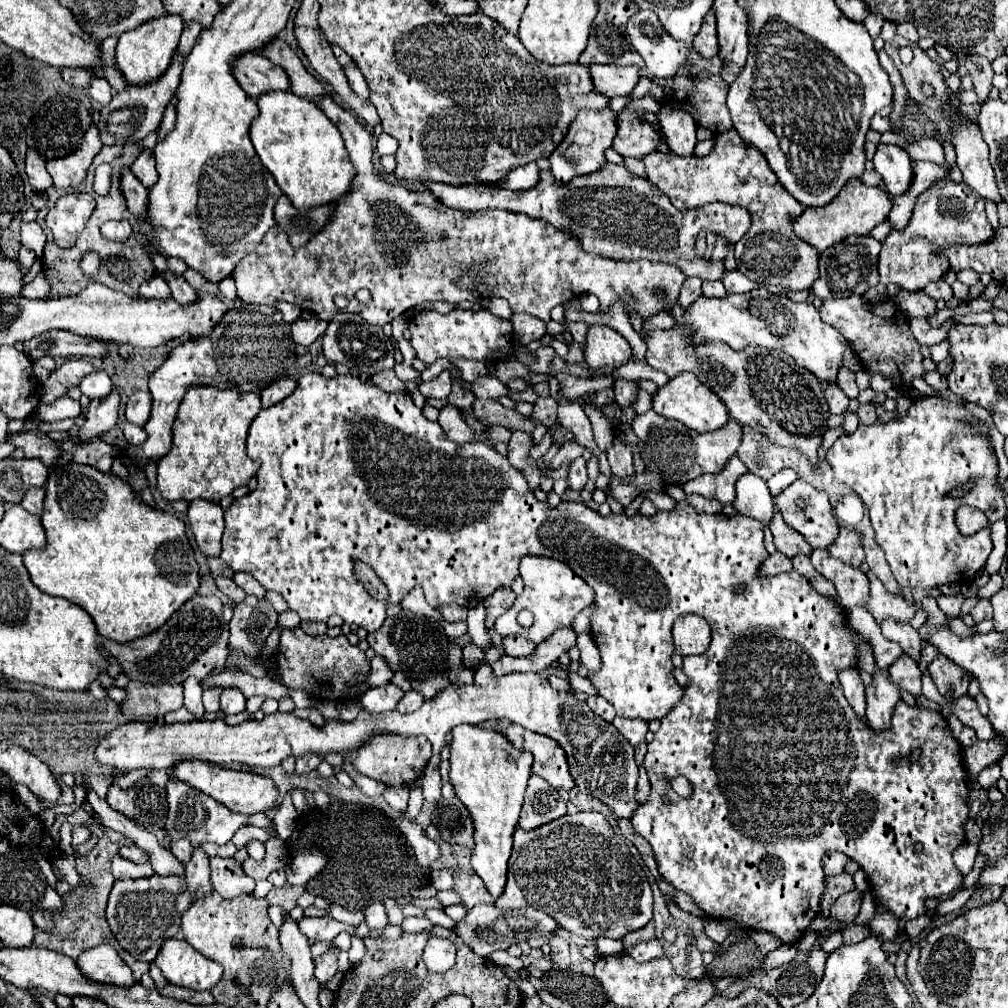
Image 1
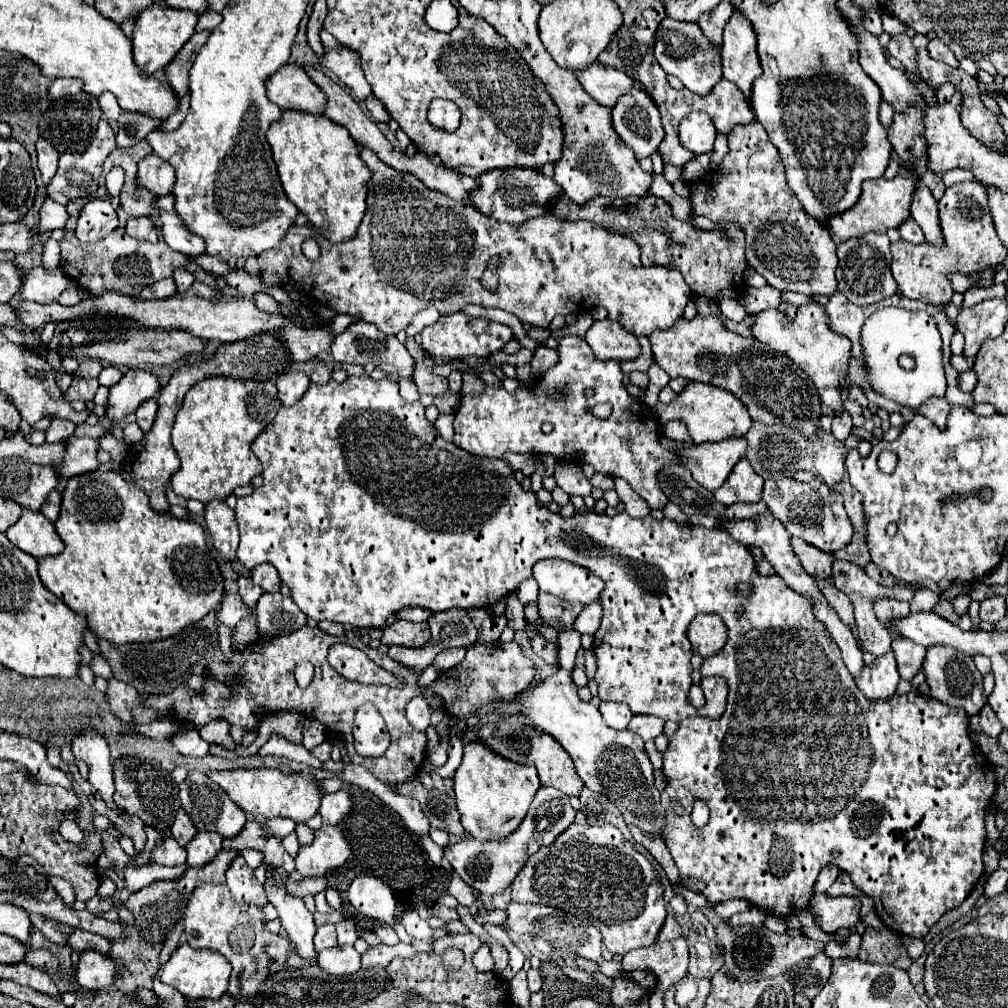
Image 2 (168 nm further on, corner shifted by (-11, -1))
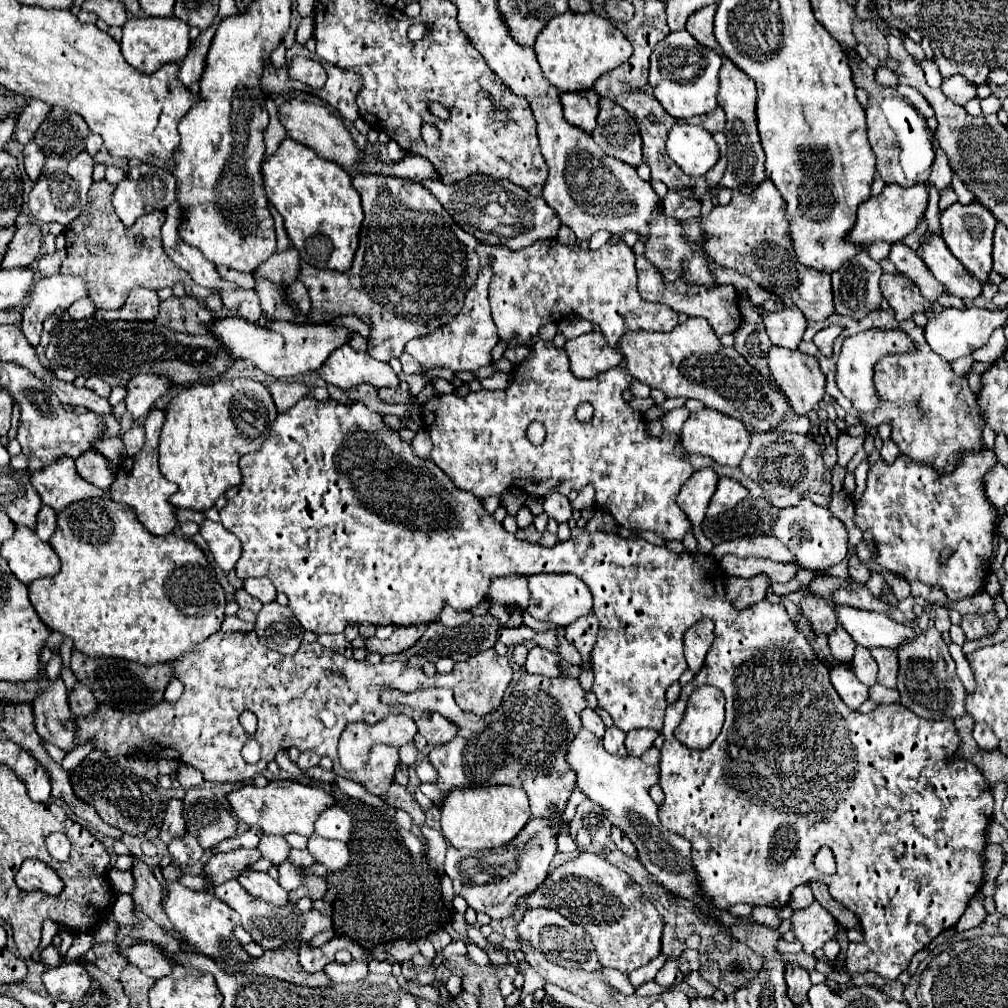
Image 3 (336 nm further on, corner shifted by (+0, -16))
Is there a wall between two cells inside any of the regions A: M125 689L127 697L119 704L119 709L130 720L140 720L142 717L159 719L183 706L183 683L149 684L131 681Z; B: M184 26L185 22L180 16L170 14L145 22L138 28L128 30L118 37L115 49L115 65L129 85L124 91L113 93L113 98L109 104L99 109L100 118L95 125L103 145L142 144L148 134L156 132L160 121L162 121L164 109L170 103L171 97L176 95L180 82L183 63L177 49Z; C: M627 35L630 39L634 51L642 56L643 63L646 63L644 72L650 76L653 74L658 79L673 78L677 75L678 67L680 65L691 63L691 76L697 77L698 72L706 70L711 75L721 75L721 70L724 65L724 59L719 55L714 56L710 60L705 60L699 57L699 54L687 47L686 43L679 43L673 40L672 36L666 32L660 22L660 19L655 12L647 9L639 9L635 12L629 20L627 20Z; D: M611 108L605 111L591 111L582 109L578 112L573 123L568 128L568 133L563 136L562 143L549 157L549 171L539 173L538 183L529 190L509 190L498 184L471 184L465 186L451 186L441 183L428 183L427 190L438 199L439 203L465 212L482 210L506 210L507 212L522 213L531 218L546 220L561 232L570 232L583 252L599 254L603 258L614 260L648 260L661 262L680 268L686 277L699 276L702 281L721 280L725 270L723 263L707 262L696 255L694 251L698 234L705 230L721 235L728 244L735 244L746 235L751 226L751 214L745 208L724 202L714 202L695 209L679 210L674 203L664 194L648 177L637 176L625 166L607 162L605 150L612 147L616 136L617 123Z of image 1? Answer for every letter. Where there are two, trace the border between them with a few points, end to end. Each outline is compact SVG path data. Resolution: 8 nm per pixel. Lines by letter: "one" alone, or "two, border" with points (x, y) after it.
A: one
B: two, border (177, 51), (164, 74), (155, 82), (151, 82), (146, 86), (129, 86)
C: one
D: two, border (605, 160), (594, 171), (575, 175), (565, 183), (558, 183), (549, 171)

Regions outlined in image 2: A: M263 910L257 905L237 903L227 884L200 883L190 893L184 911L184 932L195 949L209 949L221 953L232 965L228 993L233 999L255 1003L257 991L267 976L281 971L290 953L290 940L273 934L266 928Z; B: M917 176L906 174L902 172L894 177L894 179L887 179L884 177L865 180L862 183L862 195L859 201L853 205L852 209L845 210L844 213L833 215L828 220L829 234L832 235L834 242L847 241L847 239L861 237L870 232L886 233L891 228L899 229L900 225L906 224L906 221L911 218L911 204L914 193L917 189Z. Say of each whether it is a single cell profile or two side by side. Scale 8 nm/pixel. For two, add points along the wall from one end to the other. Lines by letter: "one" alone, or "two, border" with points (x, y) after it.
A: one
B: one

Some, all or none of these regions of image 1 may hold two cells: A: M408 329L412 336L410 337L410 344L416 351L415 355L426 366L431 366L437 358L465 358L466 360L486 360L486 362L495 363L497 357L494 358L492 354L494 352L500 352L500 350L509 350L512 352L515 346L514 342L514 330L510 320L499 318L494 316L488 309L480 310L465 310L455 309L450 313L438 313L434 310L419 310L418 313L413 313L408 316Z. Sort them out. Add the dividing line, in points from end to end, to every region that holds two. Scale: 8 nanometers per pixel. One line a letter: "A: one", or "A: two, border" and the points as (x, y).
A: one

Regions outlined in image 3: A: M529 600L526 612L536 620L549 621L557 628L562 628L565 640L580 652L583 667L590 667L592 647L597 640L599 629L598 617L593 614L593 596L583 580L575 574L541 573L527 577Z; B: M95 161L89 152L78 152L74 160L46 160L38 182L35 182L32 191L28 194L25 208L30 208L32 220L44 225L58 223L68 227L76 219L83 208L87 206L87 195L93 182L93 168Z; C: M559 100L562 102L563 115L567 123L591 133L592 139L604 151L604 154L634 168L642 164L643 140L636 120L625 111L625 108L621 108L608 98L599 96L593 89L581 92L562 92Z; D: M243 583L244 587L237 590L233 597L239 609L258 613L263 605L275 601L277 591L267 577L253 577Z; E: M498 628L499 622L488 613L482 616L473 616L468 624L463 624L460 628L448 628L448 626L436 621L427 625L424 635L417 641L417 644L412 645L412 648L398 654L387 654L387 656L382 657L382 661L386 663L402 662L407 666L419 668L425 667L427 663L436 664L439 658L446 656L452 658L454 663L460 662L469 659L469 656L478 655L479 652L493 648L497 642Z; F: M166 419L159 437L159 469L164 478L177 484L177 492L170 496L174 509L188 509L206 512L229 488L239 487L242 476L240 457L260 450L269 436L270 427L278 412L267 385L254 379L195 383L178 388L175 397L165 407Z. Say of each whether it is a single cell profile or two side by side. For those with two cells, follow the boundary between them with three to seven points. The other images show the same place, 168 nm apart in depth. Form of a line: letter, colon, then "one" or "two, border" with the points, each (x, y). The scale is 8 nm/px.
A: two, border (592, 613), (582, 615), (561, 627)
B: one
C: two, border (600, 96), (596, 124), (591, 132)
D: two, border (244, 587), (248, 593), (263, 604)
E: one
F: one

